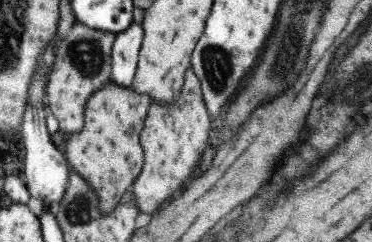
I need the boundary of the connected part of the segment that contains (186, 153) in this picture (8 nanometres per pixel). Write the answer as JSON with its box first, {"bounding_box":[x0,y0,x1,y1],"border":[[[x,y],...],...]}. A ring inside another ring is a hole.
{"bounding_box":[132,67,210,215],"border":[[[192,67],[185,70],[183,85],[179,95],[173,101],[169,103],[151,101],[149,104],[146,118],[143,120],[143,127],[140,129],[140,146],[142,146],[142,152],[144,152],[144,166],[142,166],[138,178],[132,184],[132,194],[136,198],[136,206],[140,208],[140,213],[151,215],[150,212],[160,209],[166,198],[176,192],[182,182],[190,180],[190,172],[197,168],[198,158],[200,158],[202,150],[208,146],[206,140],[208,140],[210,118],[206,111],[201,97],[200,83]]]}

